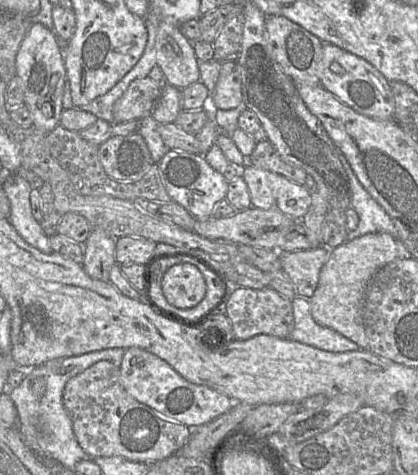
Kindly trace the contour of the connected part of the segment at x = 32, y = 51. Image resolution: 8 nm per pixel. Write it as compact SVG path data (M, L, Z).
M34 23L16 55L17 76L23 82L24 103L28 106L34 126L46 135L60 125L63 97L67 85L63 48L55 33L41 23Z

